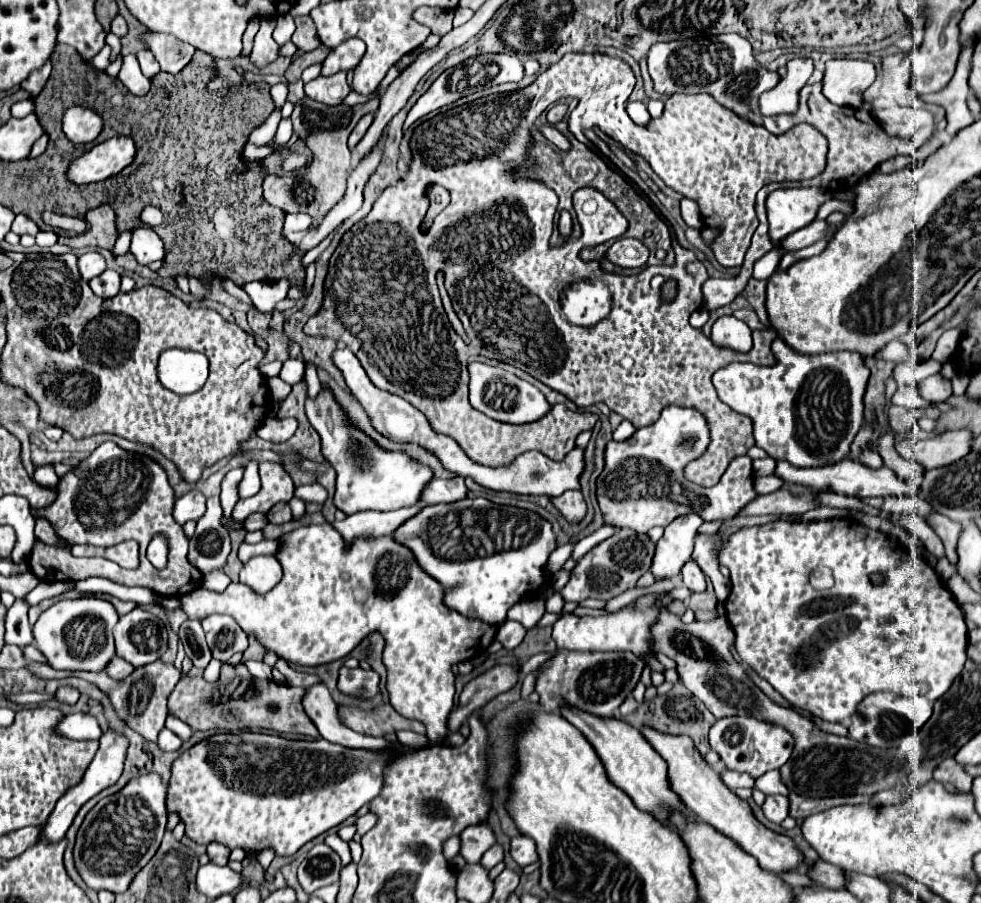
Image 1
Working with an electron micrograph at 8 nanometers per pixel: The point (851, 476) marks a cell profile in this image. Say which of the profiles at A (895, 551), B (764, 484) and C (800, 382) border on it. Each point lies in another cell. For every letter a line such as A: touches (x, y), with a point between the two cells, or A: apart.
A: apart
B: touches (779, 476)
C: touches (811, 466)

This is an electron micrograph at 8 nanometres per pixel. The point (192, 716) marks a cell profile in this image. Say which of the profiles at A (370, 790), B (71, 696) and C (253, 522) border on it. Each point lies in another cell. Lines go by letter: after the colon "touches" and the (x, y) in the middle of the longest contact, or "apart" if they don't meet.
A: touches (243, 731)
B: apart
C: apart

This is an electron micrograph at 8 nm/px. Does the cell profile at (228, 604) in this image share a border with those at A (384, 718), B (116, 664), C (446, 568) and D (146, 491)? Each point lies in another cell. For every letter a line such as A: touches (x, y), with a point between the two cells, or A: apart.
A: touches (408, 718)
B: apart
C: touches (438, 584)
D: touches (189, 591)

